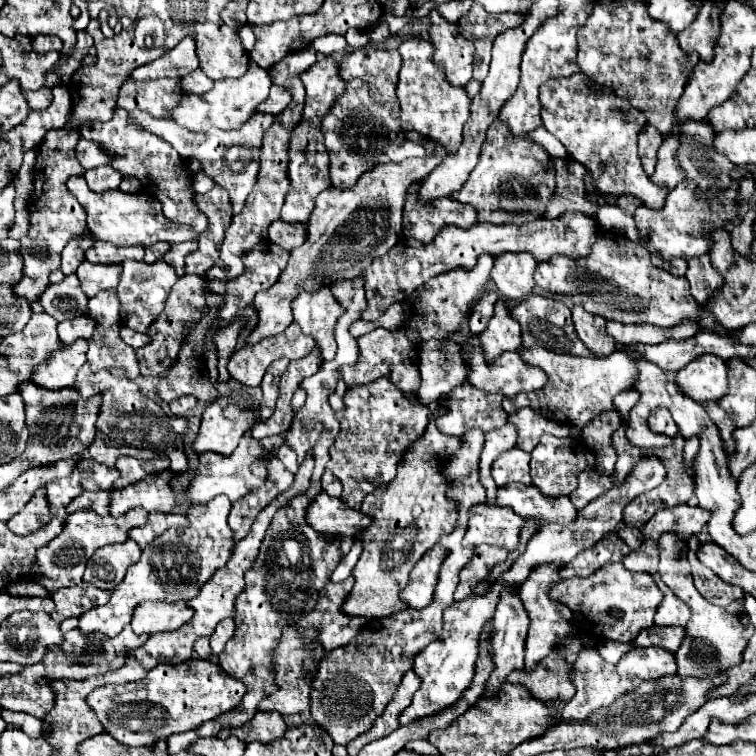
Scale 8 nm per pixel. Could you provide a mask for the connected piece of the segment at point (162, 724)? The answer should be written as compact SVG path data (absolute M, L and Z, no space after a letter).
M190 658L178 666L160 664L148 672L140 682L130 684L106 684L86 698L96 712L98 720L104 724L104 732L112 734L118 742L134 748L152 746L160 738L170 734L180 734L196 728L198 724L218 718L220 714L232 710L240 704L246 694L242 680L226 674L218 664Z

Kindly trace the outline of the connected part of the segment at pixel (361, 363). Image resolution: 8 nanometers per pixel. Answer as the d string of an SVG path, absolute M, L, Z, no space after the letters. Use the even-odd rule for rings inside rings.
M376 328L376 330L358 338L358 348L360 348L360 360L358 360L356 366L352 366L346 372L346 378L344 378L344 382L350 388L360 386L360 384L370 384L376 378L388 378L406 396L412 398L416 394L416 390L420 386L418 350L412 346L412 342L408 342L408 338L402 330L390 332L390 330L384 330L384 328Z

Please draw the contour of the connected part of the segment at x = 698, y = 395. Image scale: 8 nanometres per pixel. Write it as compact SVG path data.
M702 354L678 372L678 386L696 402L718 402L728 392L728 364L712 354Z

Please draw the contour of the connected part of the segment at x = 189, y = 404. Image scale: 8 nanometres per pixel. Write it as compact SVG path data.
M182 396L182 398L176 398L174 402L170 402L170 410L174 416L186 416L190 414L190 410L198 404L198 400L194 396Z

